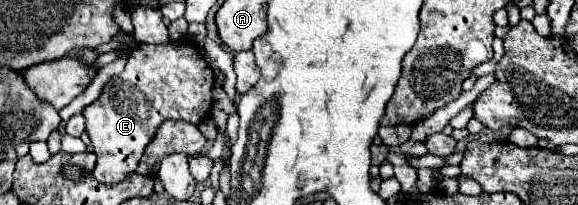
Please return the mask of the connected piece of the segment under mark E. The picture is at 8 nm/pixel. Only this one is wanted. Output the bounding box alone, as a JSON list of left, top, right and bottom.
[83,40,213,184]

